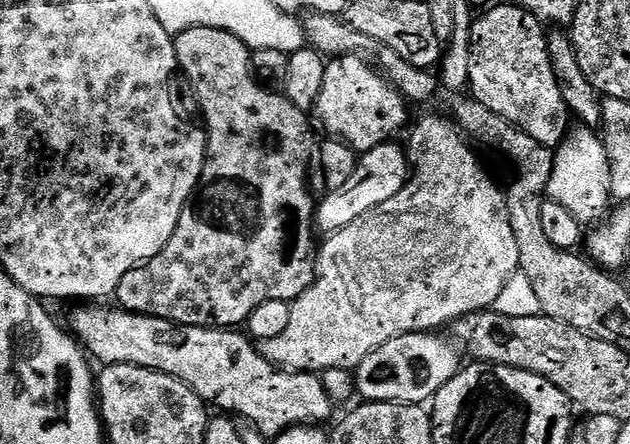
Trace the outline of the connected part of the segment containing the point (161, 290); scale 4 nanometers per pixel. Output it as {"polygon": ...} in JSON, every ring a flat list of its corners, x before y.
{"polygon":[[196,26,195,28,187,28,182,34,176,35,173,40,173,47,175,48,175,56,177,57,177,64,180,73,185,73,187,81,193,85,193,90,197,93,197,102,201,105,201,114,205,117,203,121,203,129,207,135,207,141,205,144,205,167,201,173,201,179,197,182,197,189,193,191,192,198,189,199,189,203,183,208,183,212,179,216,179,224,175,228,175,232,171,236,171,240,167,240,167,244,163,248,163,252,159,252,159,256,155,256,151,260,147,260,142,266,137,266,131,272,127,272,127,276,123,276,123,280,119,280,119,288,115,295,115,302,120,309,130,310,136,314,150,314,156,318,162,318,168,322,174,322,180,326,219,326,222,328,241,328,246,325,251,316,251,312,255,312,255,308,259,308,259,304,267,304,267,300,283,300,284,302,292,304,300,294,307,292,307,288,317,278,317,263,314,261,319,254,319,246,315,241,313,243,313,234,315,235,315,198,313,202,314,191,311,189,311,159,315,154,315,141,313,142,313,134,309,131,309,122,307,119,306,111,295,108,295,104,291,104,291,100,286,98,284,93,274,92,272,90,265,90,255,80,255,76,251,72,251,60,249,55,251,53,248,46,243,44,243,40,239,40,239,36,235,36,231,32,226,30,220,30,219,28,203,28,202,26]]}

